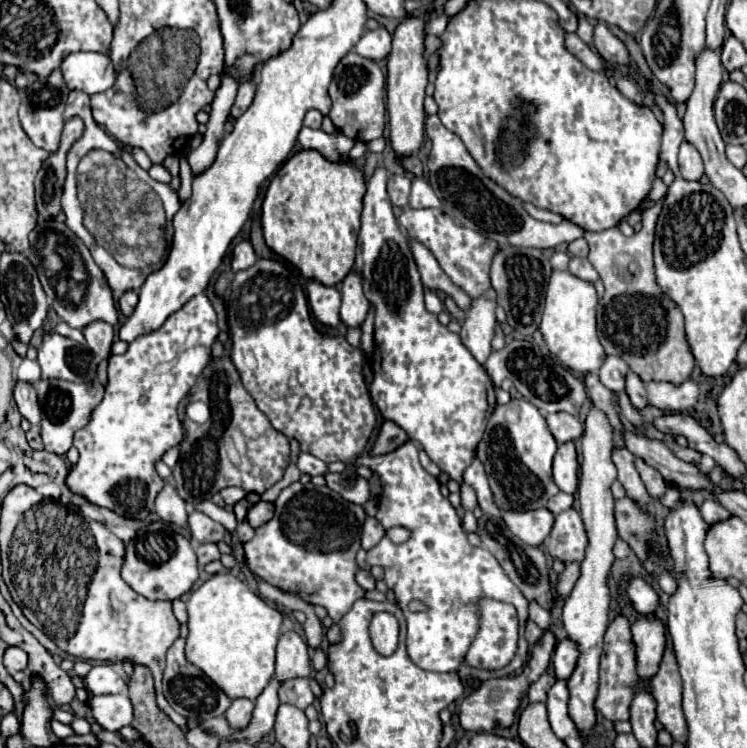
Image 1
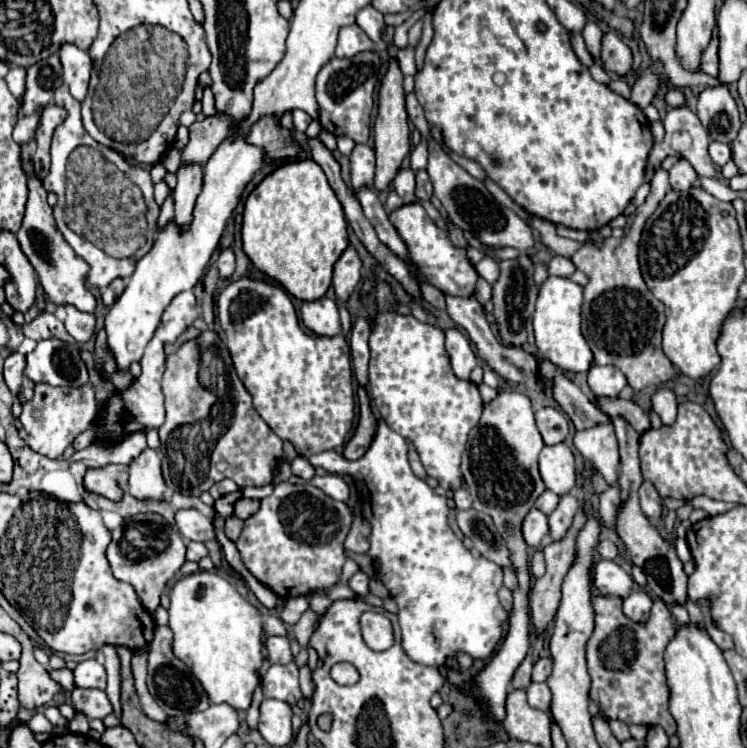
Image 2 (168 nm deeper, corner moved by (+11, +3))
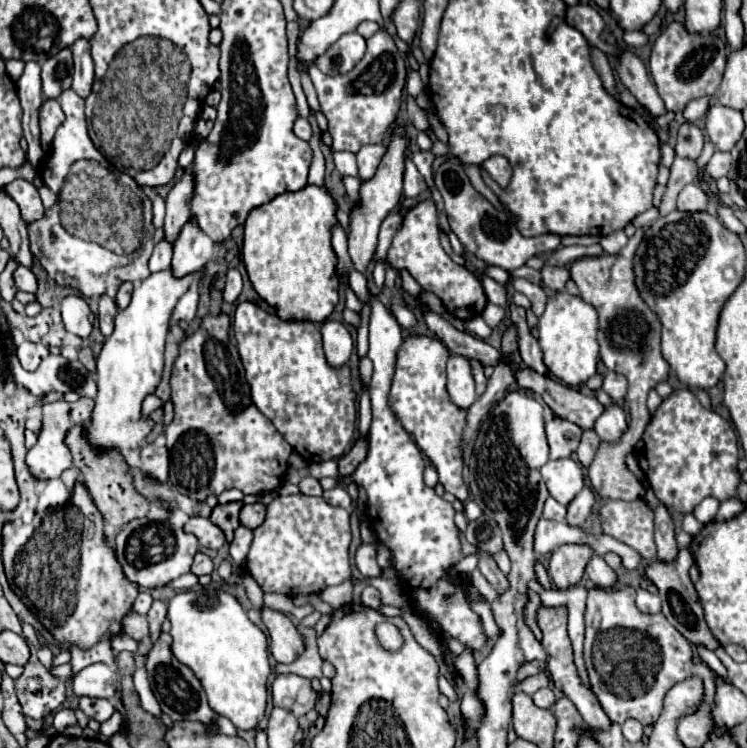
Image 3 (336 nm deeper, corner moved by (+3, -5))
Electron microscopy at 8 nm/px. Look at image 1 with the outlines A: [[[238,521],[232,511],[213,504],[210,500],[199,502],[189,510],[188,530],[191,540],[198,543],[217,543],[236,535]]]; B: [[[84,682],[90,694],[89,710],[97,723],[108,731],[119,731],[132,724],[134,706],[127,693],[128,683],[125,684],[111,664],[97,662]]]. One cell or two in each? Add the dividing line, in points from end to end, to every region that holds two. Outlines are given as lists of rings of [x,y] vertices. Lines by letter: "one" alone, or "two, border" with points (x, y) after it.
A: two, border (193, 509), (196, 508), (217, 521), (227, 534)
B: two, border (126, 692), (108, 694), (90, 696)

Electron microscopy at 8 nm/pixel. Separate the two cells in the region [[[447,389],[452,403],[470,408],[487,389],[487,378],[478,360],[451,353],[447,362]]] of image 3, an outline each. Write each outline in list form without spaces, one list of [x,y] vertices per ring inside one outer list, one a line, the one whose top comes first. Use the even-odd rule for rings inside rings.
[[[451,353],[447,362],[447,389],[452,403],[463,409],[470,408],[477,399],[470,360]]]
[[[470,360],[470,366],[472,366],[476,394],[477,396],[482,396],[487,389],[487,378],[485,377],[483,367],[478,360]]]

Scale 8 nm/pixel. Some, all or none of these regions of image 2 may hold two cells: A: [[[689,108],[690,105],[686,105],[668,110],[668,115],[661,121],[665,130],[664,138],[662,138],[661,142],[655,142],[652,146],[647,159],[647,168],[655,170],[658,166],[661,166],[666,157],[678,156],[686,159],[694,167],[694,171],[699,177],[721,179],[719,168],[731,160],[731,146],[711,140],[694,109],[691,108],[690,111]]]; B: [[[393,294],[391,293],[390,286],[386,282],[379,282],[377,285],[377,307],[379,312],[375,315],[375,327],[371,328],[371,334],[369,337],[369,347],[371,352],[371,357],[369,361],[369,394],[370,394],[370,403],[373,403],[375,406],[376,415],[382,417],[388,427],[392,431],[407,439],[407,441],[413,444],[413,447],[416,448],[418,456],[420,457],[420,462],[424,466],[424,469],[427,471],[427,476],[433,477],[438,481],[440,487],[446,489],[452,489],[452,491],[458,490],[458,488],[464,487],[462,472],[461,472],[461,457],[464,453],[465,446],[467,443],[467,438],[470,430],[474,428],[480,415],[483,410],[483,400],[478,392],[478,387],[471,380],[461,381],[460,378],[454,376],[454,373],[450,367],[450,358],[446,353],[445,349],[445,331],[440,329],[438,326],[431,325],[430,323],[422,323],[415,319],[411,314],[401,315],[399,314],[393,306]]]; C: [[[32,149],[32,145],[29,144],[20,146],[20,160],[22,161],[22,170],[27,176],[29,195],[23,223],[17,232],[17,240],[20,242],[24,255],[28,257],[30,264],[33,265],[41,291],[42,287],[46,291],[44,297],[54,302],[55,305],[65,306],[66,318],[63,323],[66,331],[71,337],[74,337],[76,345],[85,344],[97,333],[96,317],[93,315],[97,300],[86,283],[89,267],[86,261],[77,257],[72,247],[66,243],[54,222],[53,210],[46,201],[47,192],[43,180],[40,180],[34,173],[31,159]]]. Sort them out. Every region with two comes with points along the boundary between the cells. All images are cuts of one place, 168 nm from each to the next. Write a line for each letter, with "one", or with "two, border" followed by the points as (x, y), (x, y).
A: two, border (711, 140), (707, 150), (709, 158), (718, 168)
B: one
C: two, border (64, 305), (73, 304), (80, 310), (92, 313)

